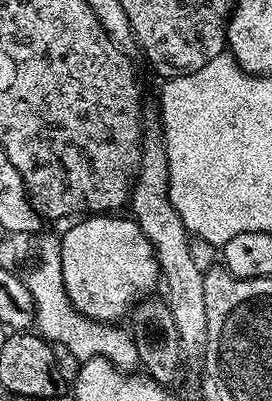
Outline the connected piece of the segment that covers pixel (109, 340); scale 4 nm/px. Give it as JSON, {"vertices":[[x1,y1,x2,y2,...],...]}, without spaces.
{"vertices":[[60,238,45,239,39,243,39,250,36,252,35,259,38,259,41,264,38,267,30,266,28,268,28,271,30,270,29,275,26,274,24,280,33,294,35,309,37,310,35,327,41,338,48,339,52,344,67,345,67,349,71,349,71,353,75,353,75,357,79,361,91,359,95,355,102,355,103,358,110,359,116,367,122,369,136,368,139,363,137,344,128,330,120,331,117,325,88,319,85,315,80,315,71,305,63,285]]}

